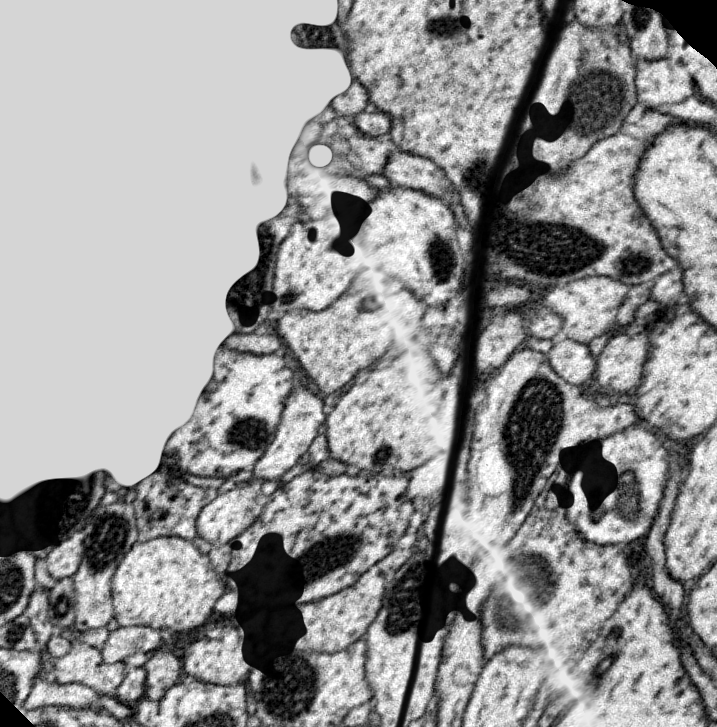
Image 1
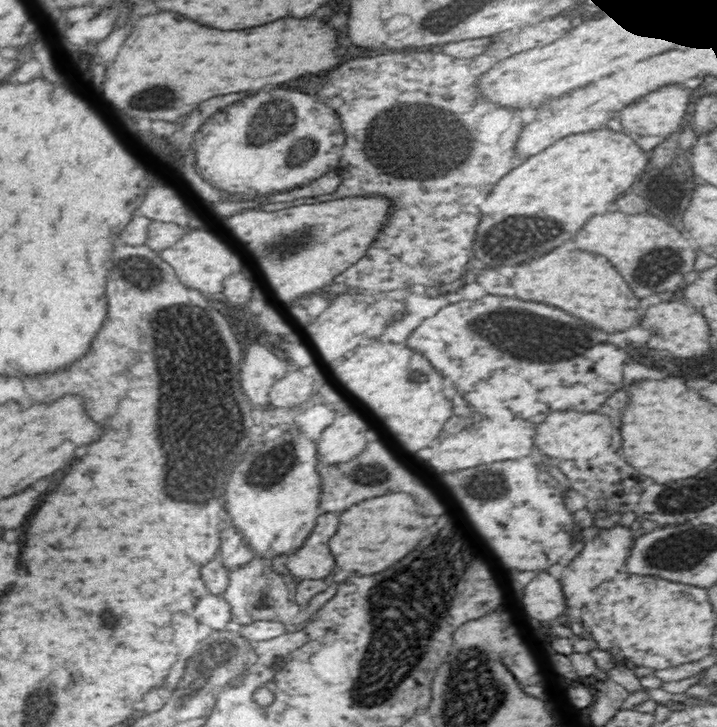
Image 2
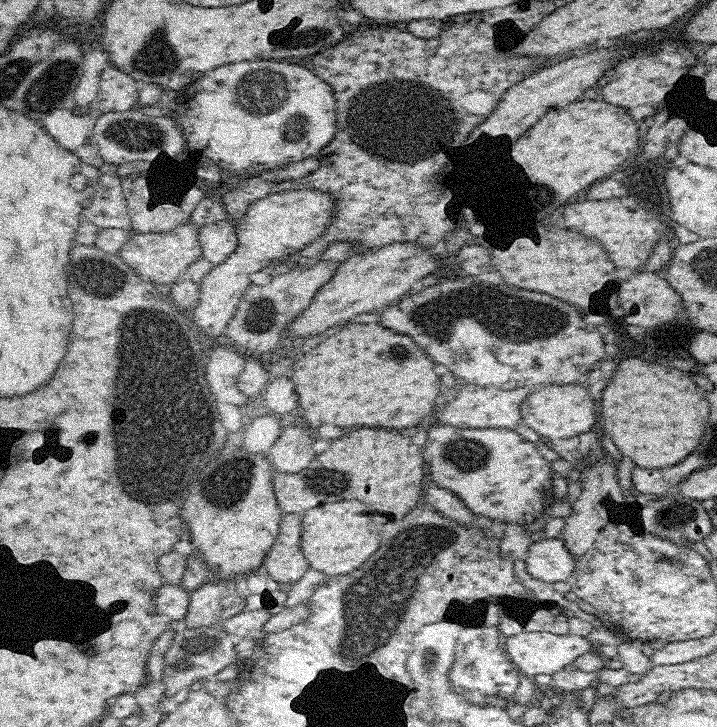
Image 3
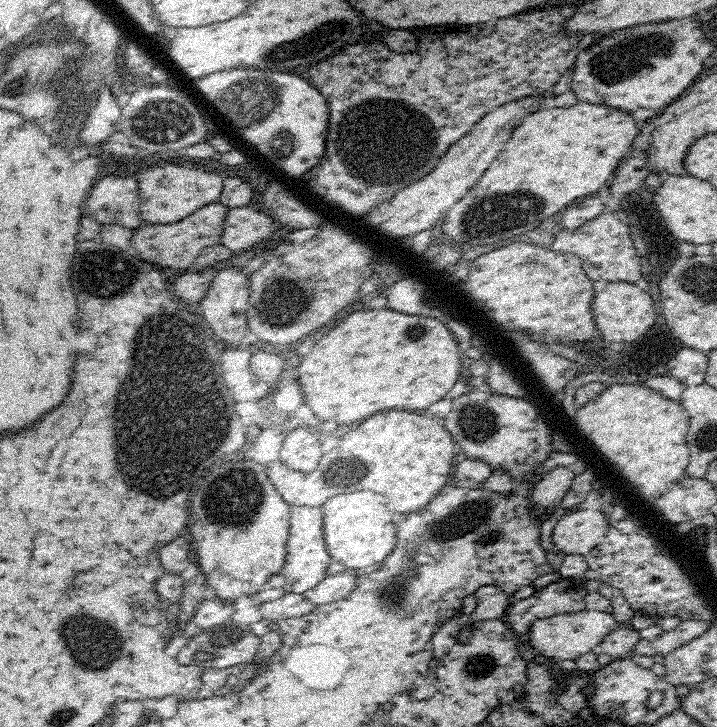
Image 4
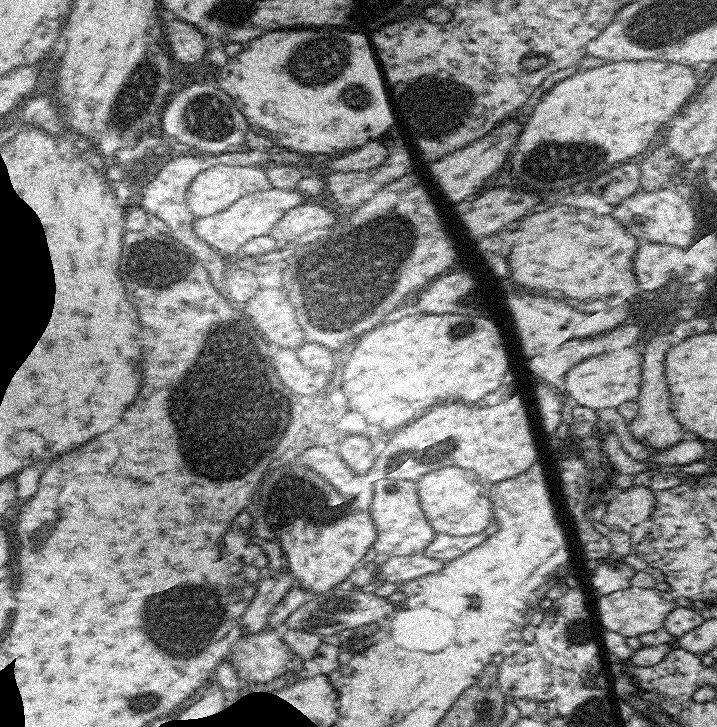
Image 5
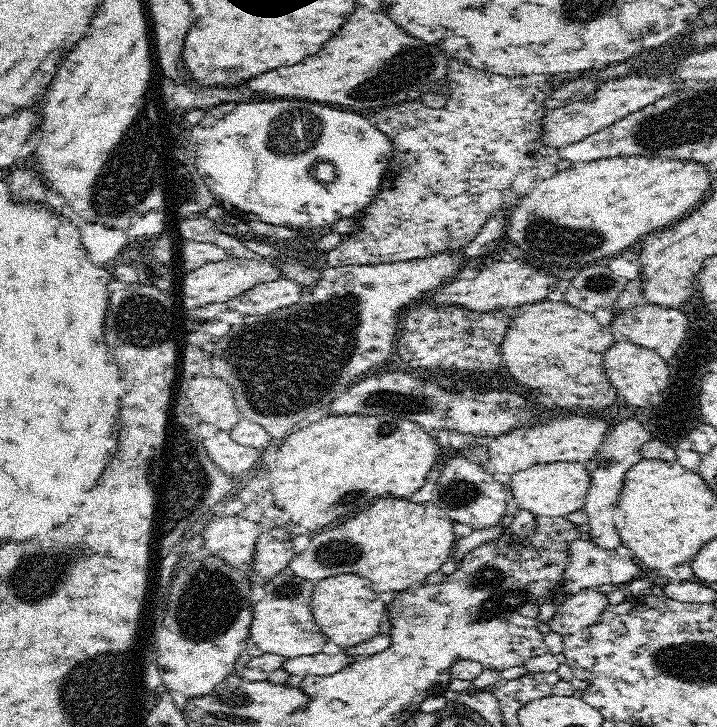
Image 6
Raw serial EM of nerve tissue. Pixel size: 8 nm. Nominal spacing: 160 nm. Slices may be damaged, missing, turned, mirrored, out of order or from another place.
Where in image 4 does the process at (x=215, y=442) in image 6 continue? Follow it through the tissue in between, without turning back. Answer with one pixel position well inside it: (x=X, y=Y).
(x=236, y=363)

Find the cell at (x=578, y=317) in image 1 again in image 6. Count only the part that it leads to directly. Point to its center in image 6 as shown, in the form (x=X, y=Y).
(x=213, y=284)

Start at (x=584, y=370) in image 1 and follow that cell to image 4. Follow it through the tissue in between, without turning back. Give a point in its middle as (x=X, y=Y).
(x=247, y=226)

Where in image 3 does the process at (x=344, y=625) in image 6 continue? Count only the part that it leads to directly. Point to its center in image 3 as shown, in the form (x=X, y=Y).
(x=336, y=538)

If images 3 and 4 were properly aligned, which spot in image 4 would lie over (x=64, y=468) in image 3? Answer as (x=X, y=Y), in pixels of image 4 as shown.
(x=69, y=463)

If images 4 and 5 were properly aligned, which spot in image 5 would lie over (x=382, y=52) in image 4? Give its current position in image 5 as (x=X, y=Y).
(x=425, y=20)

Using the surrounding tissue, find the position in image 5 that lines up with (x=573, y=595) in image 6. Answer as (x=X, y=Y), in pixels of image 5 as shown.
(x=632, y=484)

